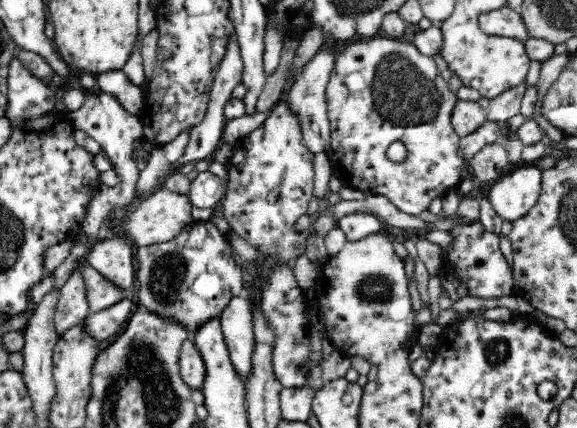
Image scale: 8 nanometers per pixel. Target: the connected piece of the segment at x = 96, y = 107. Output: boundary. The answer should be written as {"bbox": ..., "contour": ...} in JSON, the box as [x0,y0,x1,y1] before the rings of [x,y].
{"bbox":[68,91,143,243],"contour":[[[102,91],[92,92],[85,96],[82,107],[69,112],[68,119],[72,122],[75,130],[82,129],[87,136],[92,137],[100,144],[101,151],[108,156],[112,169],[118,176],[118,183],[114,187],[103,187],[102,192],[90,198],[90,203],[86,205],[86,215],[84,215],[81,231],[89,237],[89,241],[95,243],[98,241],[97,231],[110,215],[110,211],[116,205],[132,203],[136,197],[136,186],[141,171],[132,156],[132,149],[134,149],[132,145],[136,139],[143,138],[142,122],[132,114],[128,114],[112,94]]]}

